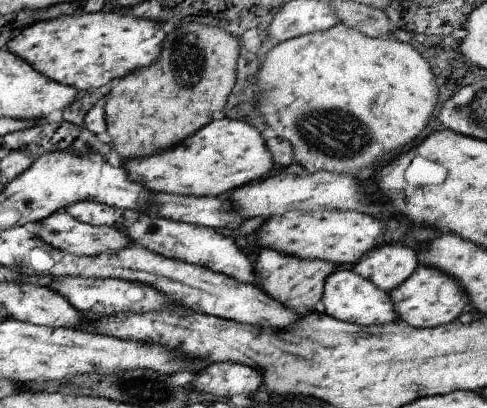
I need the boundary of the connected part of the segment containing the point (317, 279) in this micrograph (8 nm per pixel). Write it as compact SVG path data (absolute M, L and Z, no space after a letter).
M263 248L259 250L259 256L257 256L253 268L257 274L255 286L301 318L307 314L319 312L319 302L323 298L325 280L335 270L333 264L329 264L329 262L299 260L299 258L291 258L291 256L279 254L275 250L263 250Z

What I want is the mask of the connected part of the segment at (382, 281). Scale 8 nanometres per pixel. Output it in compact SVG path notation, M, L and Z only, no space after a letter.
M383 242L379 248L367 252L355 266L351 266L351 270L389 294L405 282L417 266L419 260L413 248Z

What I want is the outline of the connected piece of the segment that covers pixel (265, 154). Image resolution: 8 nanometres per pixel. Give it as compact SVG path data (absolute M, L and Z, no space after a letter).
M217 118L201 132L189 136L181 144L147 156L125 160L123 168L129 174L131 182L141 184L149 194L173 194L187 198L217 198L227 196L235 188L243 188L245 184L259 182L271 170L271 158L267 144L263 144L259 130L243 120Z

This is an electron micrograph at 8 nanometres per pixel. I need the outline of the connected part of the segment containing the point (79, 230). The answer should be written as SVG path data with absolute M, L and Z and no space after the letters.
M65 210L51 214L45 220L39 220L37 224L25 224L25 230L39 236L45 244L51 244L55 250L73 254L73 256L99 256L103 252L117 252L129 244L133 244L133 240L129 240L121 230L115 228L103 228L103 226L89 226L79 222L77 218L73 218L71 214L67 214Z

